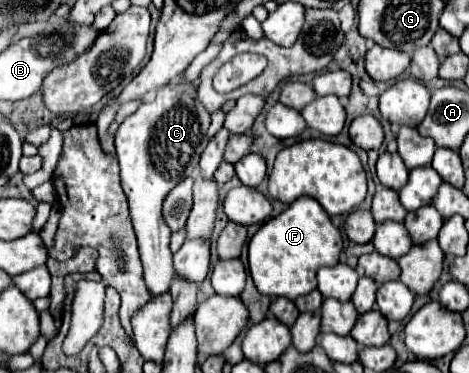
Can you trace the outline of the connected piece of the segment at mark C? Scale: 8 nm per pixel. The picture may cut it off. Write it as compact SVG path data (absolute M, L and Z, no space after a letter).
M170 83L164 85L154 101L146 101L140 105L132 115L128 115L122 125L116 131L116 157L120 163L120 181L122 189L130 203L130 217L134 223L134 231L138 237L138 249L144 265L144 281L152 297L158 297L170 289L170 283L174 279L174 265L172 265L172 251L170 251L170 227L164 223L162 217L162 203L166 195L188 175L192 175L194 167L200 161L200 153L208 145L208 131L210 127L210 113L204 109L204 105L196 99L196 87L194 83Z

